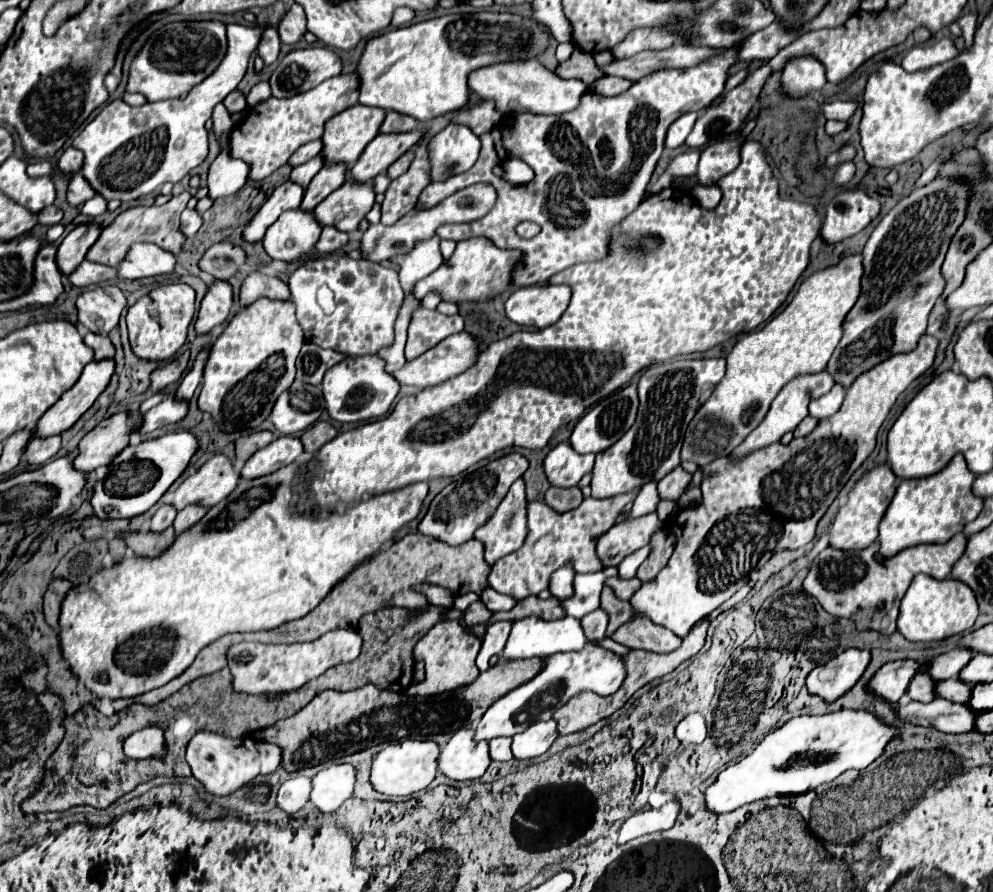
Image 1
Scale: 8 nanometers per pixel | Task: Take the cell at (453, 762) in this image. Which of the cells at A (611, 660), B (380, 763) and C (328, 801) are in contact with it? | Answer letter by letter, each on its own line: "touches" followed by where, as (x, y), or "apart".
A: touches (475, 739)
B: touches (437, 760)
C: apart

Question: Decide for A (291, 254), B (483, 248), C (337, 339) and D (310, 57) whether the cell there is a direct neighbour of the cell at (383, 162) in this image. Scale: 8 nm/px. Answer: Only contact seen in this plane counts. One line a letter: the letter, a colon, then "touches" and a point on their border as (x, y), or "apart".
A: apart
B: apart
C: apart
D: apart

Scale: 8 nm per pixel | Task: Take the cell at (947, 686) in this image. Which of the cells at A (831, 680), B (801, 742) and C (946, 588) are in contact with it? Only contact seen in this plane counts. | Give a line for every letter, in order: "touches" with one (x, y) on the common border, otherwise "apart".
A: apart
B: apart
C: apart

